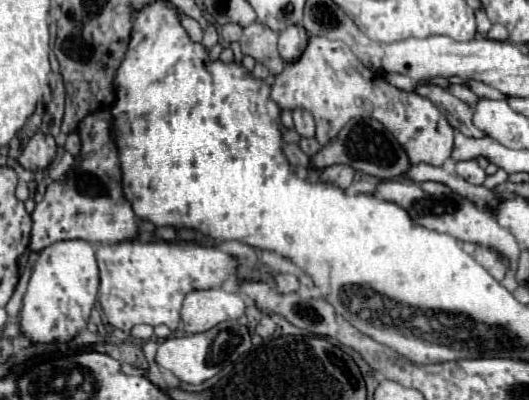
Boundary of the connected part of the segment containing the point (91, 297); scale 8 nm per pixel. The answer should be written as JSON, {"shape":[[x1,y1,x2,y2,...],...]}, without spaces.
{"shape":[[61,240,41,250,29,278,23,308,19,318,19,332,29,344,53,344,73,340,81,328,87,326,91,310,97,302,99,268,95,248,85,240]]}

